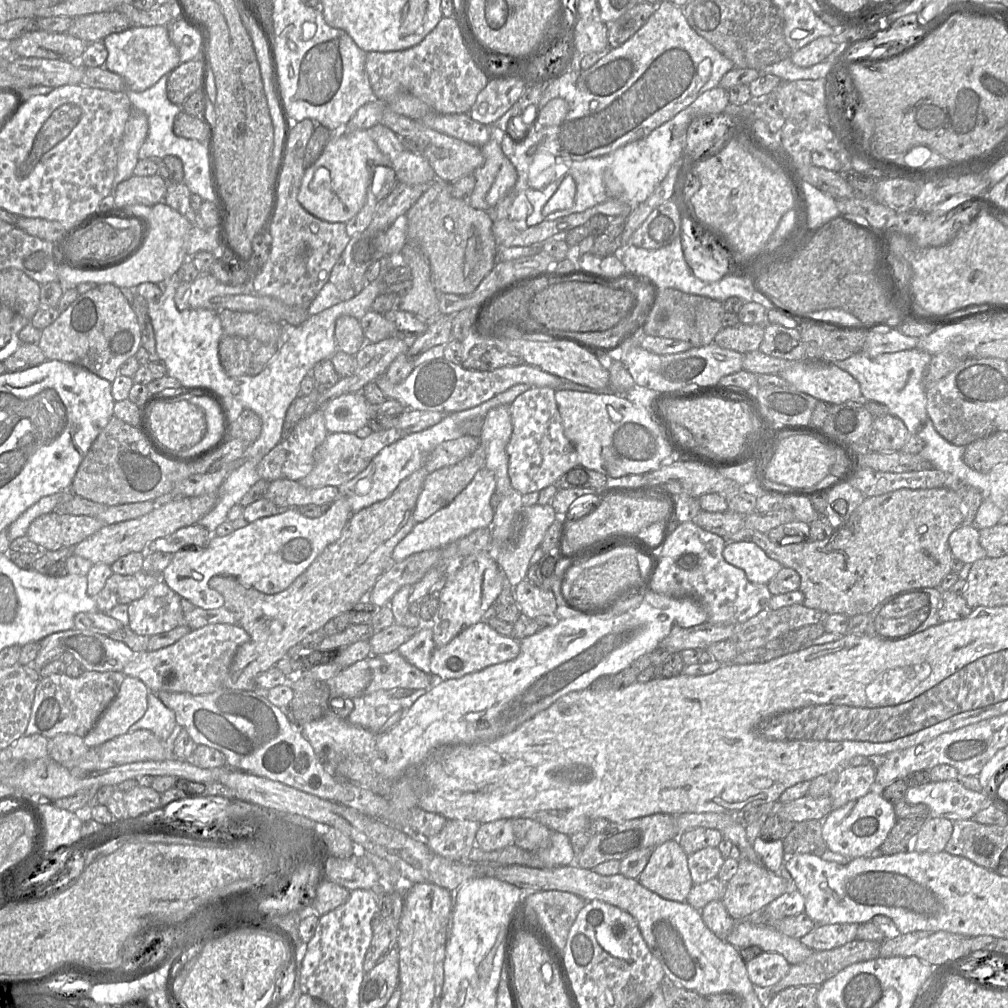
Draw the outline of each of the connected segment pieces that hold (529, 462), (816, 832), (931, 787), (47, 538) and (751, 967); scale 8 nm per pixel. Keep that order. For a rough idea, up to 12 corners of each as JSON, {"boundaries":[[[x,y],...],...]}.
{"boundaries":[[[555,390],[510,405],[508,474],[540,492],[579,465]],[[821,820],[796,823],[782,841],[785,855],[821,857],[828,849]],[[957,780],[908,787],[904,801],[929,815],[971,819],[988,802]],[[50,512],[26,536],[42,550],[73,548],[100,530],[96,517]],[[764,951],[746,963],[763,995],[788,973],[781,954]]]}

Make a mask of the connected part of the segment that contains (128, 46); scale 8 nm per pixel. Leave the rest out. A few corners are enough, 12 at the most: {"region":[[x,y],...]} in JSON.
{"region":[[133,26],[102,41],[104,67],[130,91],[181,63],[168,26]]}

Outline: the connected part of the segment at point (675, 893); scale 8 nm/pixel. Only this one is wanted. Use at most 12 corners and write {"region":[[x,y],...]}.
{"region":[[678,839],[654,847],[638,880],[686,902],[694,882]]}

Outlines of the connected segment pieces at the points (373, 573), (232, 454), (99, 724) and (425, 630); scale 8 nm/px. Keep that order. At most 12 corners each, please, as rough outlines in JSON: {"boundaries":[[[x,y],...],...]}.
{"boundaries":[[[429,472],[354,513],[284,591],[213,576],[249,641],[225,688],[350,611],[394,564]],[[112,416],[70,490],[106,506],[153,501],[240,459],[231,438],[170,461]],[[126,676],[84,743],[97,747],[145,714],[148,687]],[[423,625],[397,651],[430,674],[435,649],[431,625]]]}

